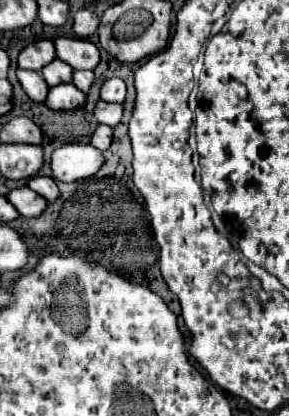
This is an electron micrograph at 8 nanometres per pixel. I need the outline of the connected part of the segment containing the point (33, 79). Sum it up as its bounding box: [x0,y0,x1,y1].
[18,69,48,101]

